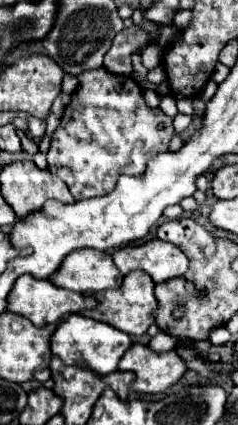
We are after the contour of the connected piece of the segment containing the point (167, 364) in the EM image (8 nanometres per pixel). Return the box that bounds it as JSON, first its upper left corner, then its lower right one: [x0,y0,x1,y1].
[119,343,187,393]

